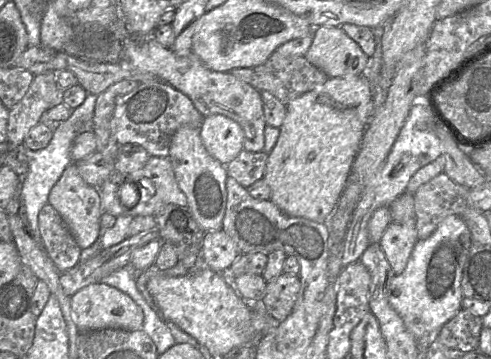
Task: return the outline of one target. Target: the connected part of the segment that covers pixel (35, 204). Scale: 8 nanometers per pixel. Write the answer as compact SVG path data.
M87 94L85 101L77 108L73 109L71 116L60 122L57 127L57 121L49 124L53 131L53 137L48 146L44 149L33 151L28 149L24 143L17 150L22 150L28 157L28 172L21 179L20 196L25 206L25 212L34 237L40 240L40 231L38 226L38 215L44 205L48 203L49 193L52 187L62 176L64 170L72 163L71 147L75 138L80 134L80 127L84 124L91 124L97 95Z

